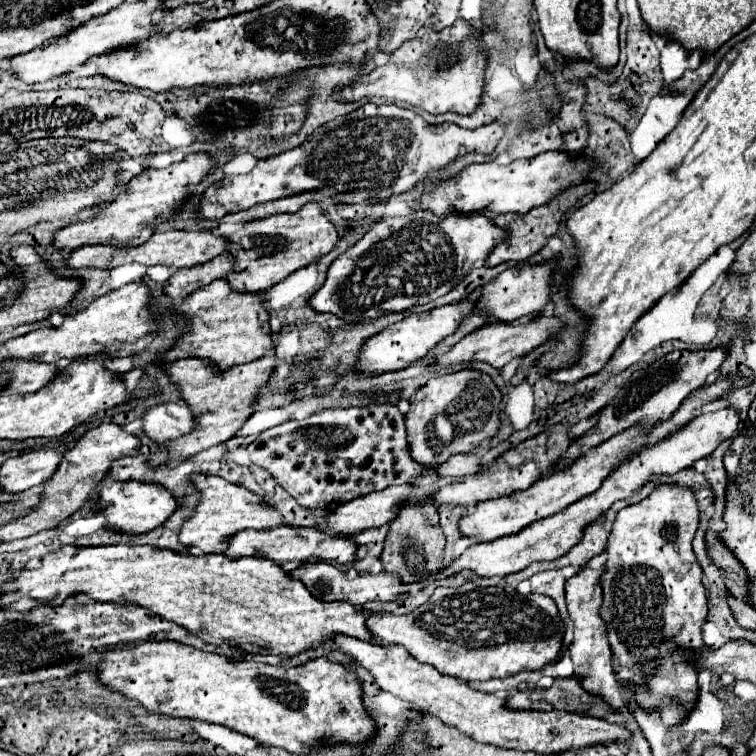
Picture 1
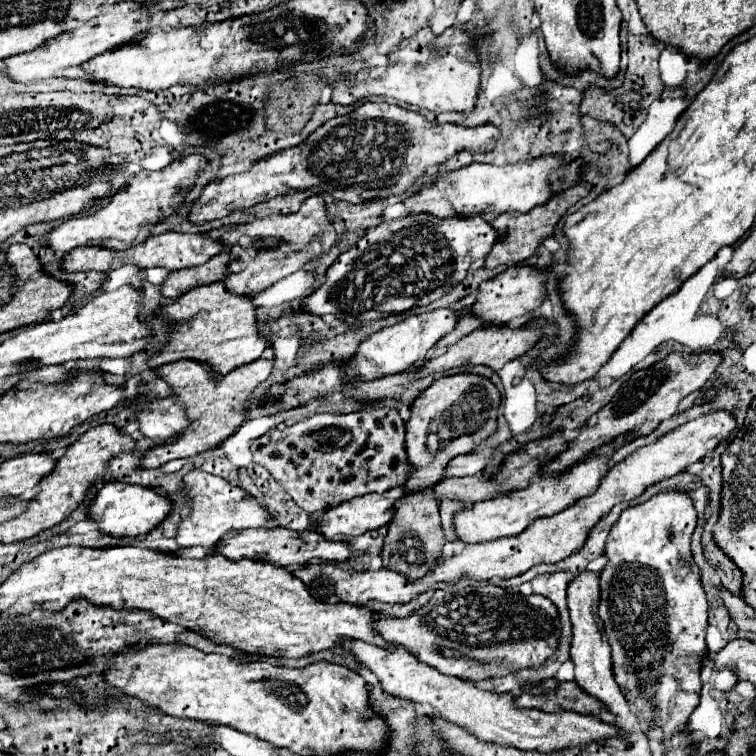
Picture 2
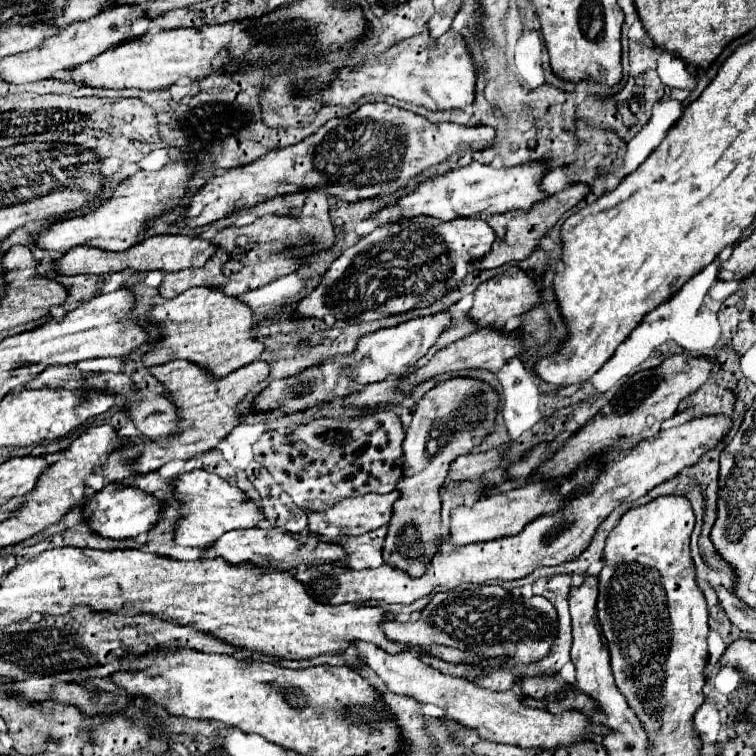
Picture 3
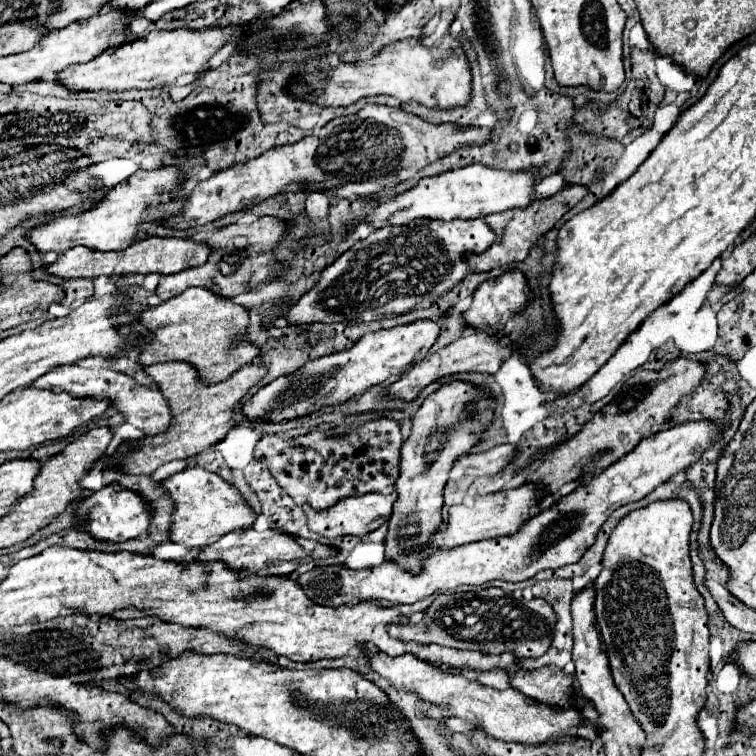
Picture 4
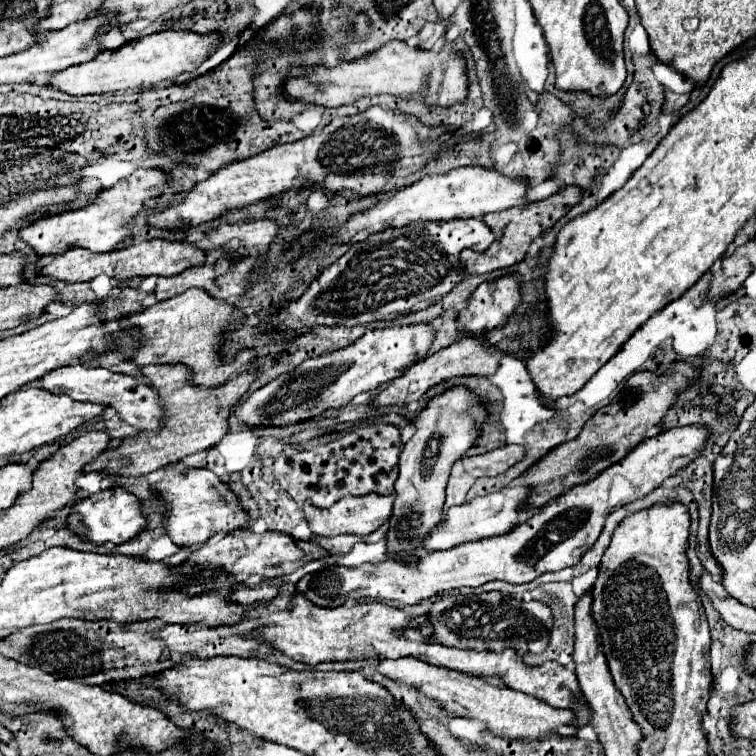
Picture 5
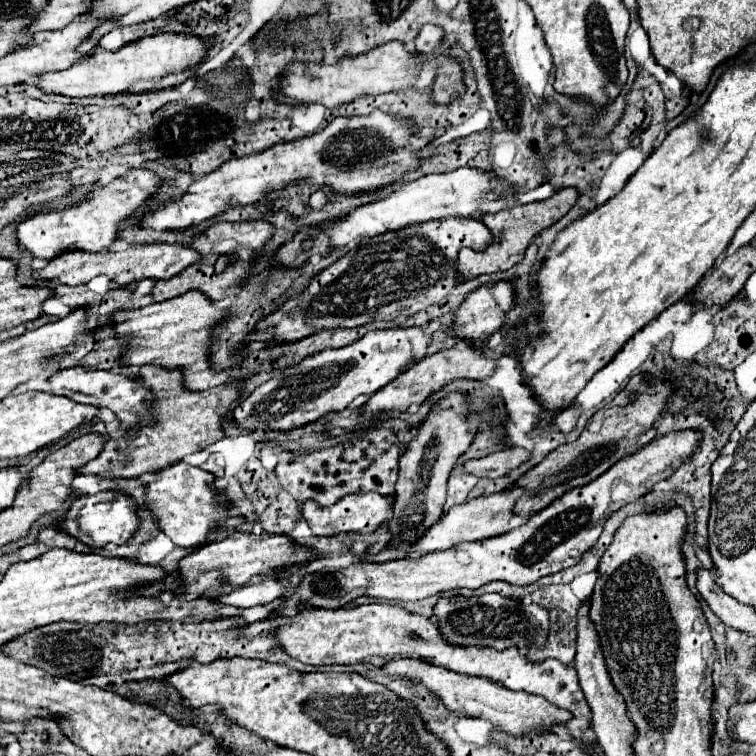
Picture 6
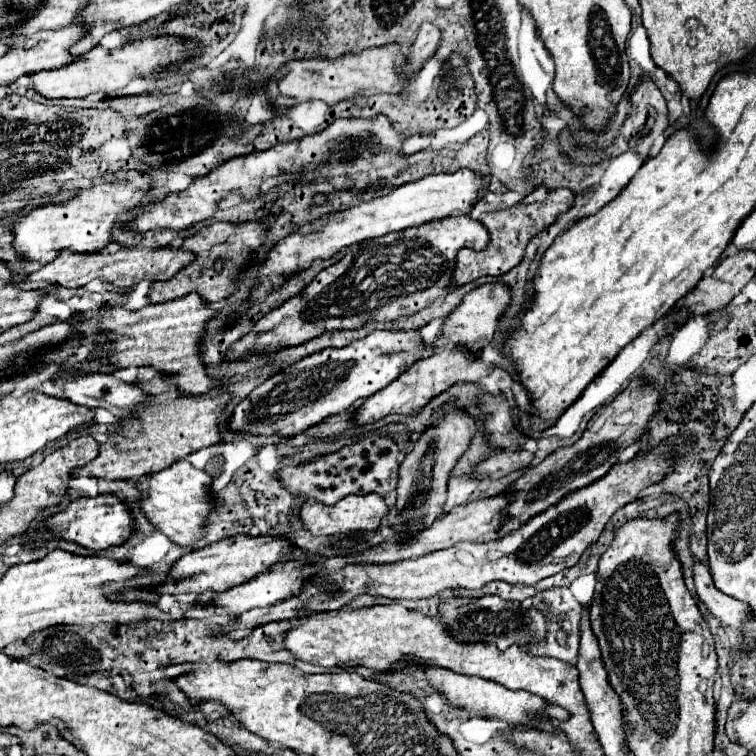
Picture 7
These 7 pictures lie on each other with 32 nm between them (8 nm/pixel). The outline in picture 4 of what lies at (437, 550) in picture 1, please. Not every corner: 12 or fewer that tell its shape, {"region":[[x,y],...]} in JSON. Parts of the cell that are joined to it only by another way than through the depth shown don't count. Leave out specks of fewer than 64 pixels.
{"region":[[442,384],[402,444],[386,560],[422,572],[442,488],[494,418],[488,388]]}

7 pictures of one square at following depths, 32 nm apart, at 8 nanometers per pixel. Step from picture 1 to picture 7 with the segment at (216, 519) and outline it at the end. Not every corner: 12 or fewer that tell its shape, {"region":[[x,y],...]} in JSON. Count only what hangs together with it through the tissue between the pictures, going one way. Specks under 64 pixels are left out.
{"region":[[186,460],[140,482],[142,512],[194,546],[214,512],[212,476]]}

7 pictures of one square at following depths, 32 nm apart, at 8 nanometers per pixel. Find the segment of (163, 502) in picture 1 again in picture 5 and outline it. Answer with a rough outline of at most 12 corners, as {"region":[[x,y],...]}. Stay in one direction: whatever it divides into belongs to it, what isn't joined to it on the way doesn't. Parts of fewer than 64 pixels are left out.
{"region":[[120,486],[86,496],[68,528],[96,544],[144,532],[134,494]]}

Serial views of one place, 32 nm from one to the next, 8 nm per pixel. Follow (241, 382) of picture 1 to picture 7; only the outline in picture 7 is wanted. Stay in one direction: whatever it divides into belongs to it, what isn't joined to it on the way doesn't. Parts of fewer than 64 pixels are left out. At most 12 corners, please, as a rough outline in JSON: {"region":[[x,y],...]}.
{"region":[[140,368],[148,404],[74,476],[140,478],[220,442],[232,394]]}

